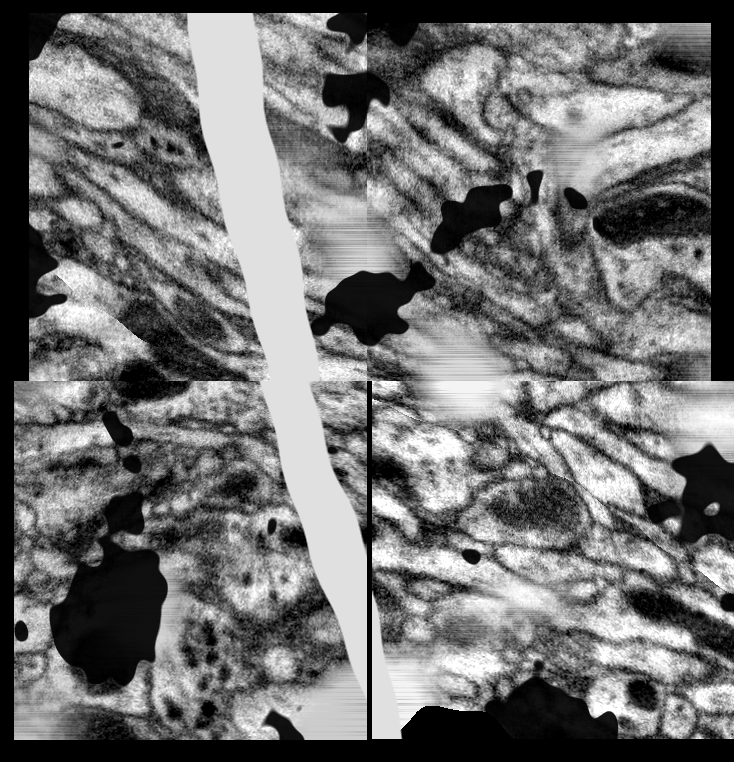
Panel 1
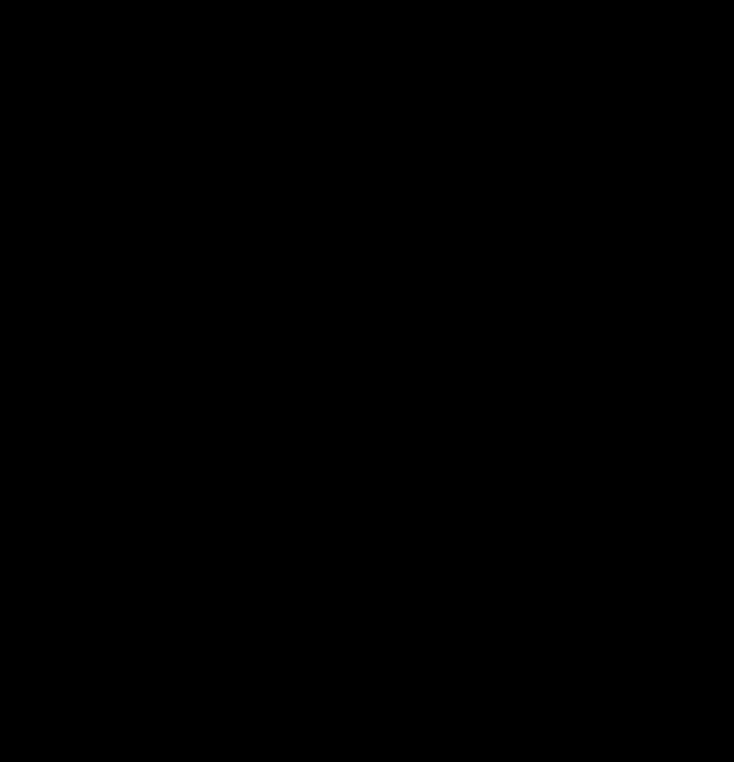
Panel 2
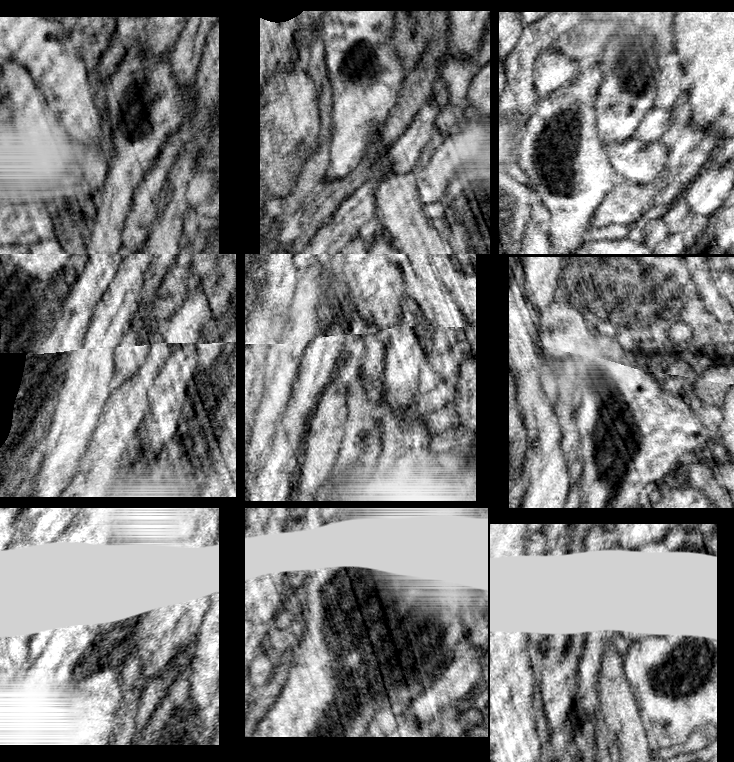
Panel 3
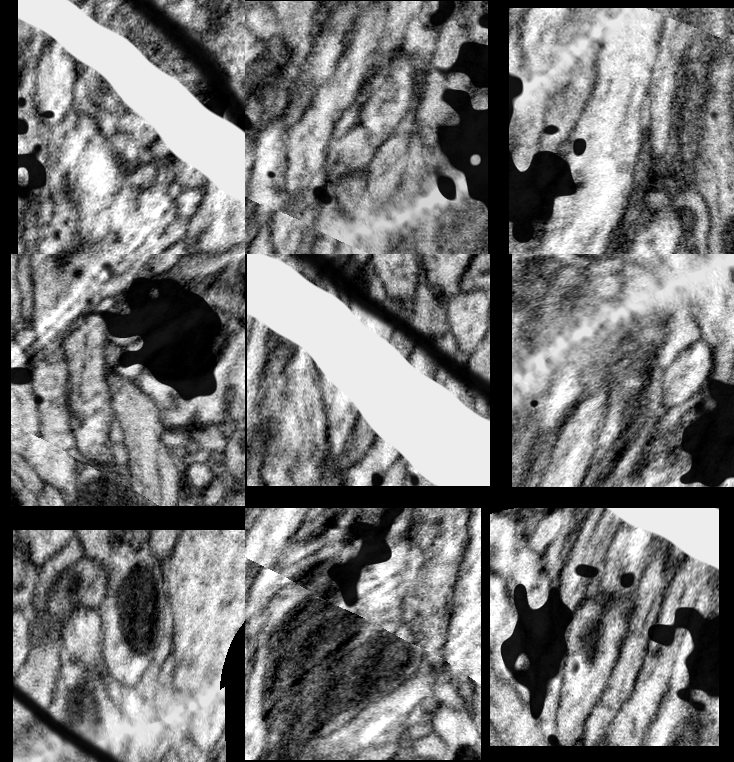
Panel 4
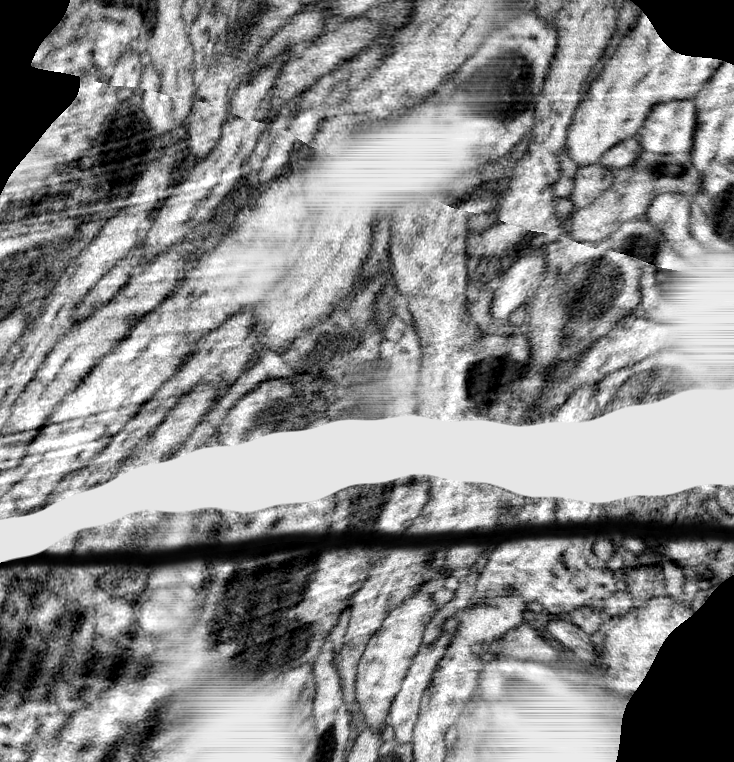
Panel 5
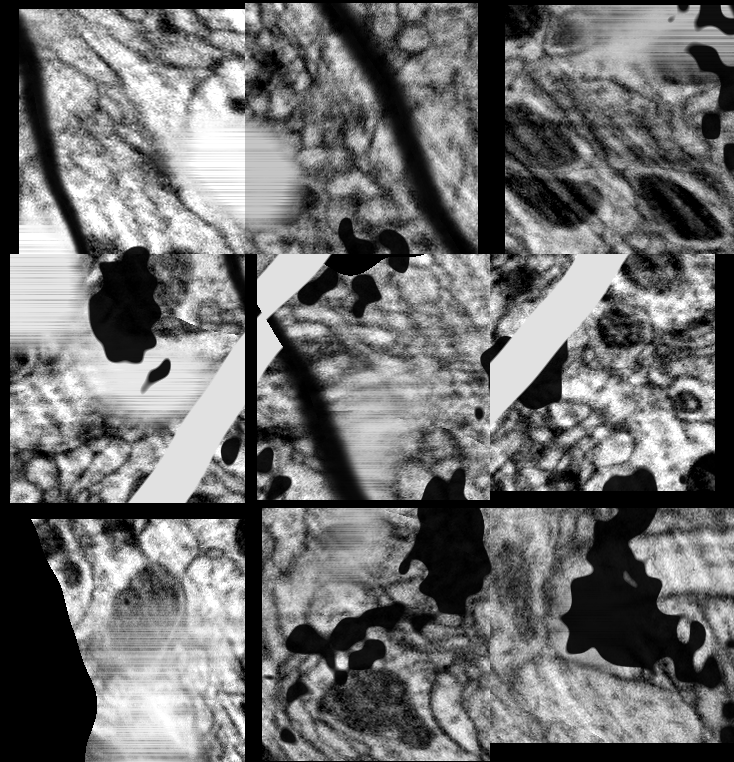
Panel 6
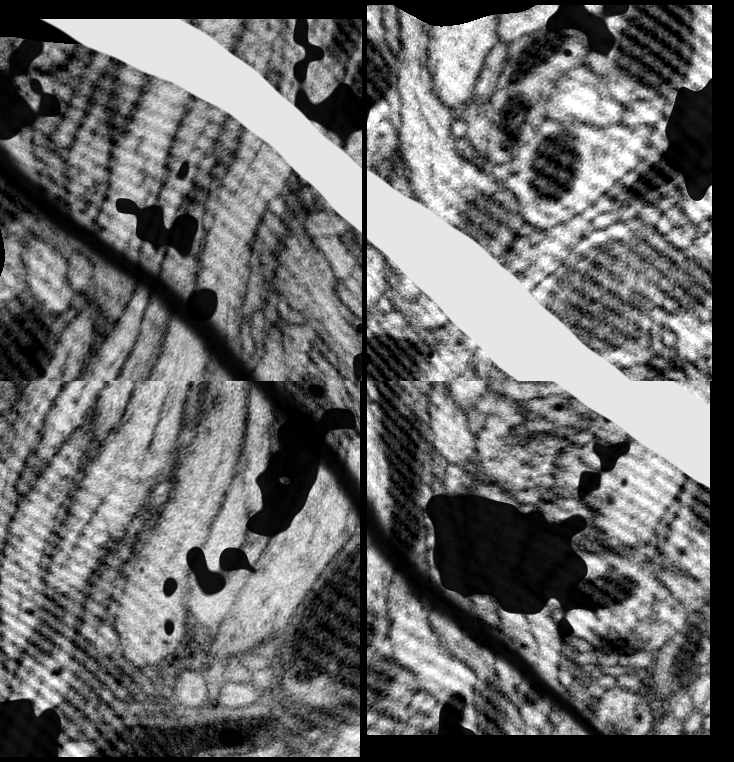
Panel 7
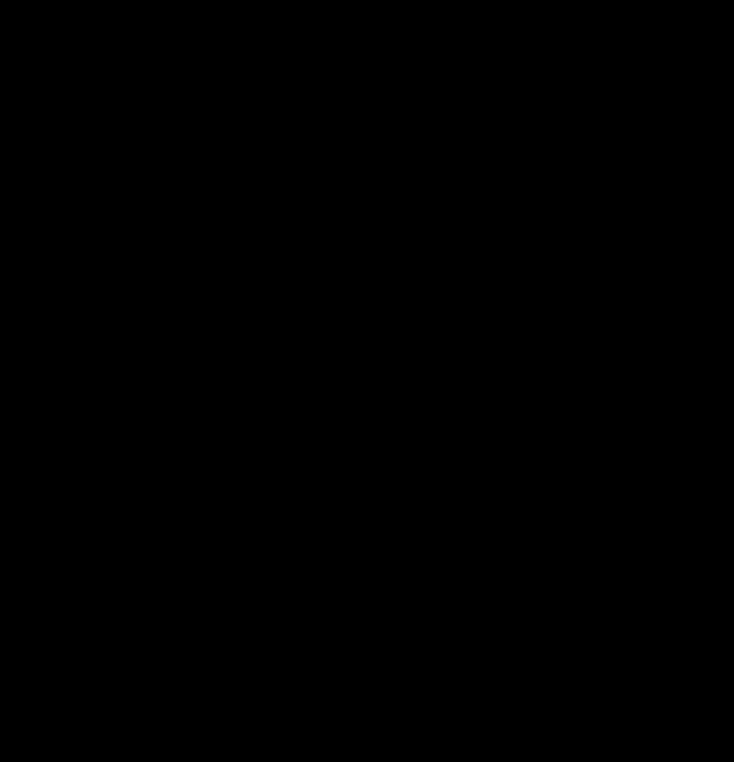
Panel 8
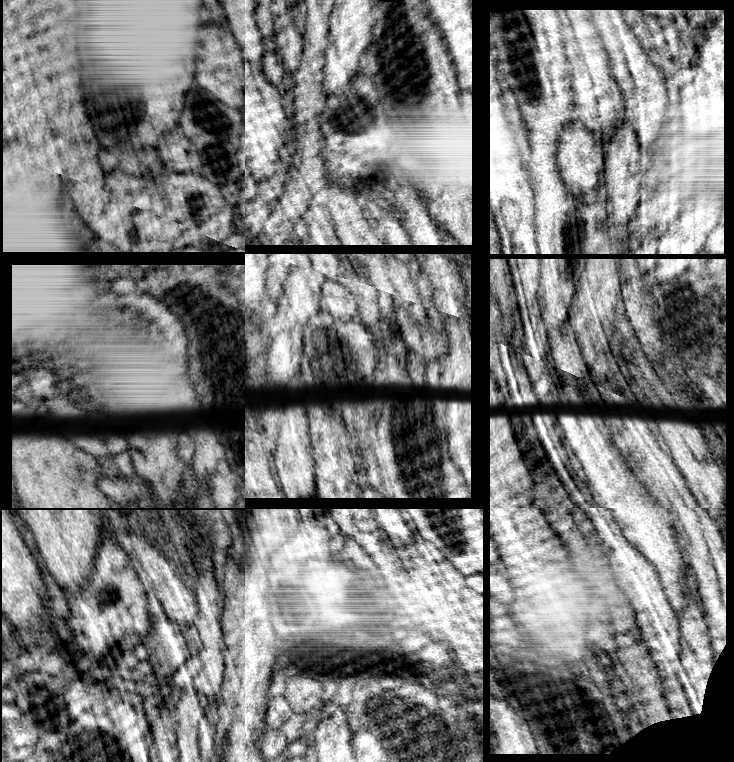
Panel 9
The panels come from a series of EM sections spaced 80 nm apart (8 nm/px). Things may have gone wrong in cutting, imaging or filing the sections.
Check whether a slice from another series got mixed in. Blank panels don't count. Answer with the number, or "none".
6

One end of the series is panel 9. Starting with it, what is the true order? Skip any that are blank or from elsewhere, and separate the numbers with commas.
9, 7, 5, 4, 3, 1

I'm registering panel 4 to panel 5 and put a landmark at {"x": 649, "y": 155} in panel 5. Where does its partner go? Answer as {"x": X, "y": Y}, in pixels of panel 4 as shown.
{"x": 40, "y": 580}

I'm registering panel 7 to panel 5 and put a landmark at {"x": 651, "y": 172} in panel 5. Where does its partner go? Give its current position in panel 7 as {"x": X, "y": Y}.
{"x": 536, "y": 54}

